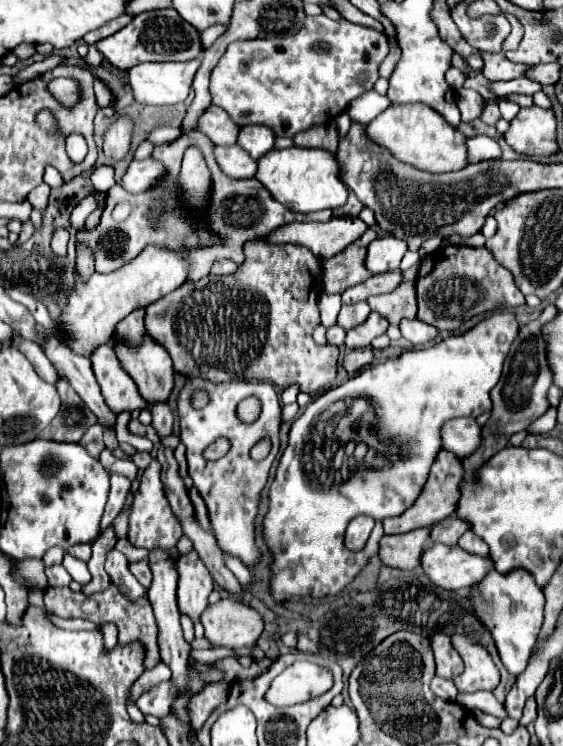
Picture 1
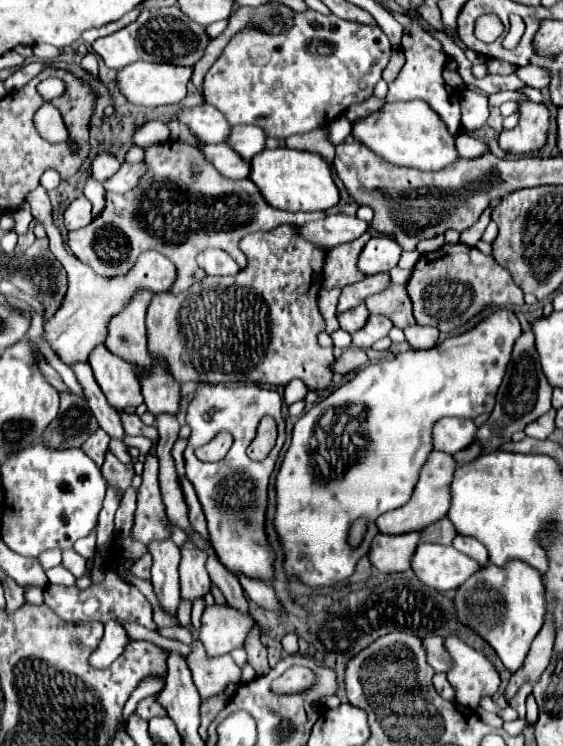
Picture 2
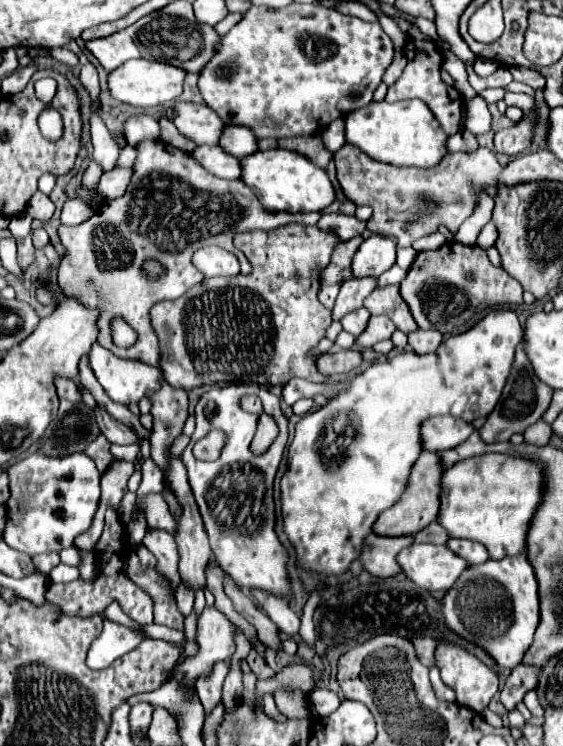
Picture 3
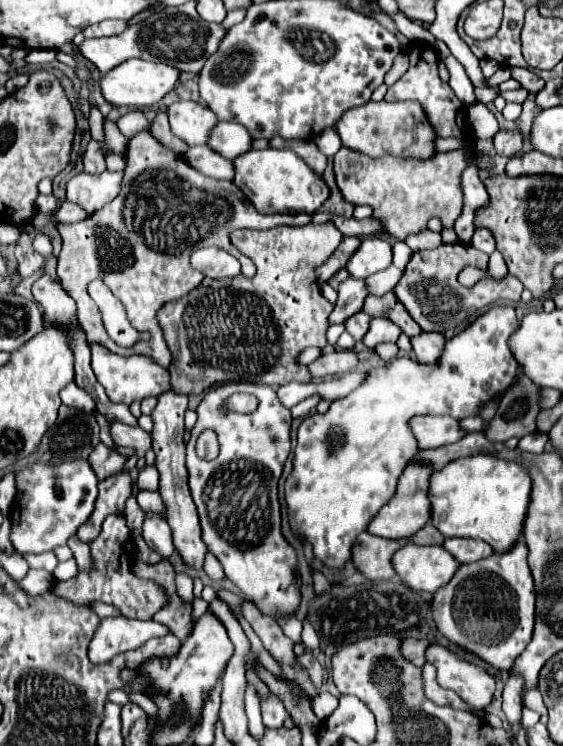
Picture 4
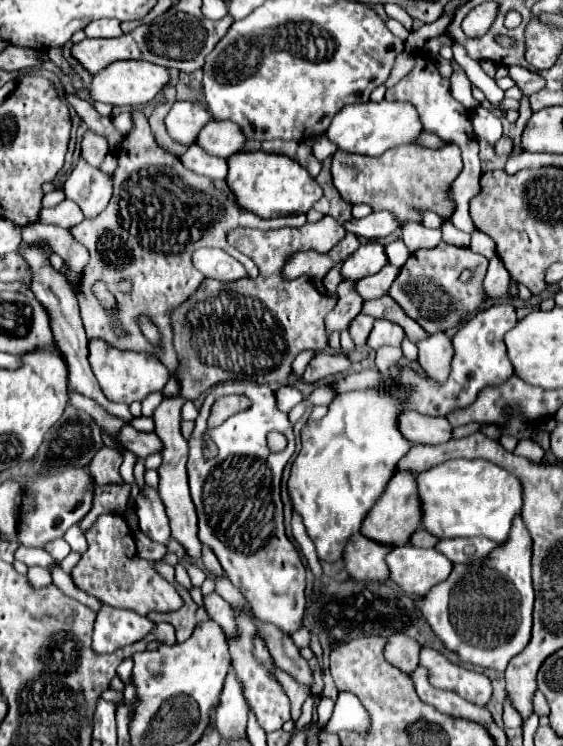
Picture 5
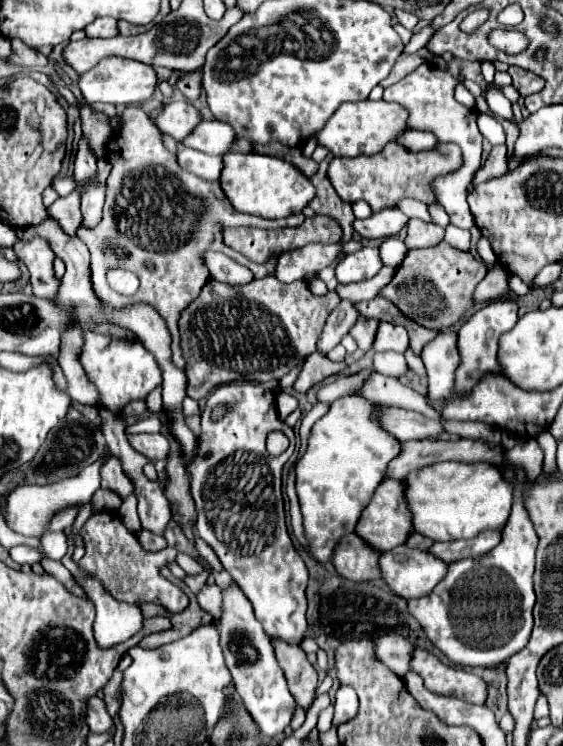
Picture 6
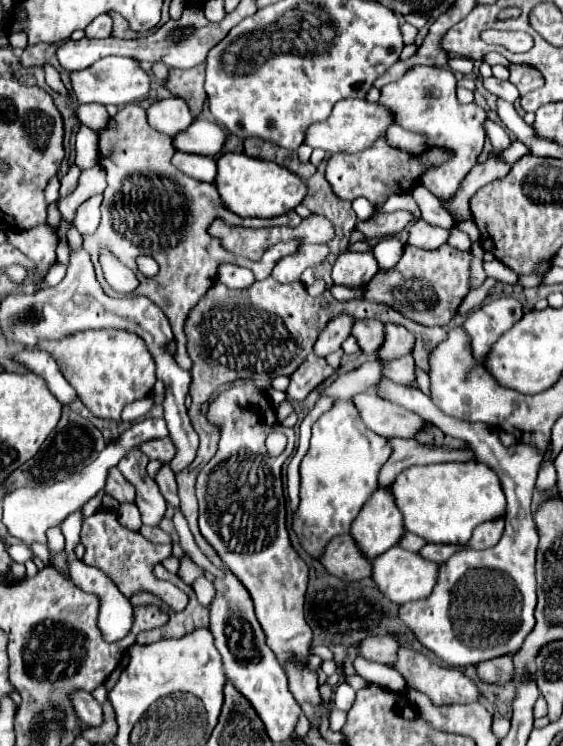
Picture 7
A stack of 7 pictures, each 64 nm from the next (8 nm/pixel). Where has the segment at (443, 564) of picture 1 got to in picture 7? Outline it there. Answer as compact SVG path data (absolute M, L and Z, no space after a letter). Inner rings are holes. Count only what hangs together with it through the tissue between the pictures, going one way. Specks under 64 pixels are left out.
M394 546L388 552L384 552L384 554L380 554L372 560L372 578L376 580L380 592L388 600L402 606L406 602L422 600L422 598L430 596L430 592L432 592L432 588L438 580L438 564L432 562L432 560L426 560L418 552L408 552L400 546Z

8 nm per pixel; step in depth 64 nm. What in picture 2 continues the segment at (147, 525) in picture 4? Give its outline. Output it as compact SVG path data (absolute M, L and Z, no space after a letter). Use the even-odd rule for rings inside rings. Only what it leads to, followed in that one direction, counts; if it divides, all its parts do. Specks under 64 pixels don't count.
M172 540L166 542L152 542L148 546L152 554L152 586L162 610L170 616L178 612L178 562L180 550Z

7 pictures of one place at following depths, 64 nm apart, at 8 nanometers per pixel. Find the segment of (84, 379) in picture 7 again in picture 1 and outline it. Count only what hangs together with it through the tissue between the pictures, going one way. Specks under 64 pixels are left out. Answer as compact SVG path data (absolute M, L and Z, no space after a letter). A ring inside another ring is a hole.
M110 344L98 346L92 352L90 360L102 398L114 414L120 414L124 410L132 412L146 408L146 400L138 394L134 380L122 370L118 358L114 358L114 350Z

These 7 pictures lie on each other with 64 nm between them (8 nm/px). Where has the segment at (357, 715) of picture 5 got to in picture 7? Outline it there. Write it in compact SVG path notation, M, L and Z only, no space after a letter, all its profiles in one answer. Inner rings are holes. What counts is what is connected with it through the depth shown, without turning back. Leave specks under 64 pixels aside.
M338 684L336 692L334 692L334 708L342 710L342 712L348 712L354 704L354 698L356 698L356 692L350 684Z

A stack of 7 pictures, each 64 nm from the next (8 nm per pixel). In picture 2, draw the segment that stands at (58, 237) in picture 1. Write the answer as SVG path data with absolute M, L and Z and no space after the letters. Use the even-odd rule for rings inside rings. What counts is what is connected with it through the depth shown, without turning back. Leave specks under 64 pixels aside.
M40 186L36 190L32 190L26 196L26 202L32 208L32 214L36 220L42 220L46 234L50 238L50 250L52 254L60 260L60 264L64 266L64 270L68 272L68 292L66 298L60 306L60 310L46 320L44 324L44 336L50 342L52 350L60 356L62 362L72 364L72 362L84 362L88 360L88 354L106 340L106 330L110 320L120 314L126 304L140 292L146 290L150 294L162 294L168 292L174 282L176 282L176 266L162 254L158 254L156 250L146 250L138 256L136 264L130 268L128 274L124 276L112 276L112 278L102 278L98 274L94 274L94 270L86 264L82 264L78 258L74 258L68 250L66 250L66 242L64 242L64 234L62 230L52 224L52 206L50 206L50 198L48 192Z

